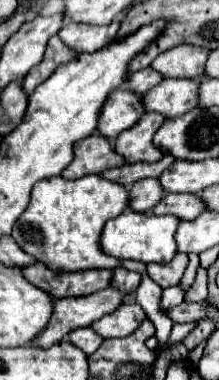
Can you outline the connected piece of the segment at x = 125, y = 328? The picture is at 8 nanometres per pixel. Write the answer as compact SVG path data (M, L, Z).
M124 302L116 312L94 322L92 328L102 338L124 338L124 336L132 334L142 324L144 318L146 318L146 312L142 310L140 304Z

